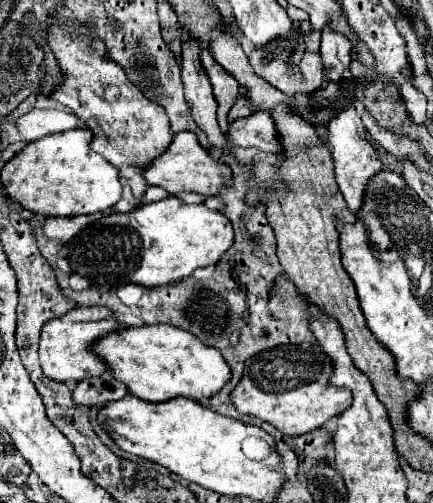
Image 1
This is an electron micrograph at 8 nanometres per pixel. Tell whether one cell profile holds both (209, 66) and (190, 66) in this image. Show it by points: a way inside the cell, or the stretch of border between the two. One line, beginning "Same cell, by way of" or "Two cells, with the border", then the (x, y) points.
Two cells, with the border (203, 47), (200, 53), (200, 61), (207, 78), (209, 78), (213, 96), (218, 104), (216, 117), (219, 126), (226, 133)

